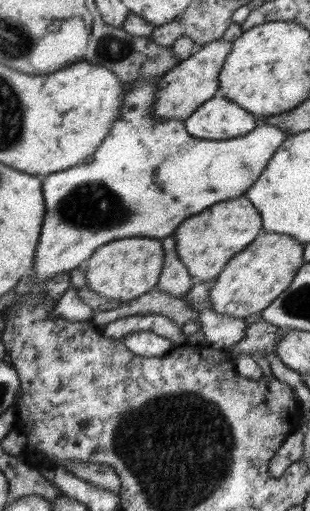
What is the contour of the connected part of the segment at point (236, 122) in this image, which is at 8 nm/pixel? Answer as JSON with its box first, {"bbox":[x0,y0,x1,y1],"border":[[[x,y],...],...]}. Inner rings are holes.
{"bbox":[183,96,256,141],"border":[[[221,96],[203,101],[183,121],[189,135],[214,141],[247,134],[256,124],[256,116]]]}

